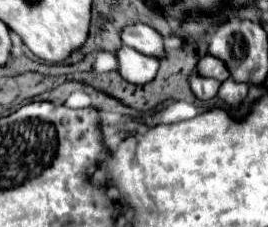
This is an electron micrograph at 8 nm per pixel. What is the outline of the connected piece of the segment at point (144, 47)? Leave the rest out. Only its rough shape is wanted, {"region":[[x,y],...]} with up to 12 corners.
{"region":[[137,23],[121,31],[121,41],[143,55],[163,57],[163,37]]}

